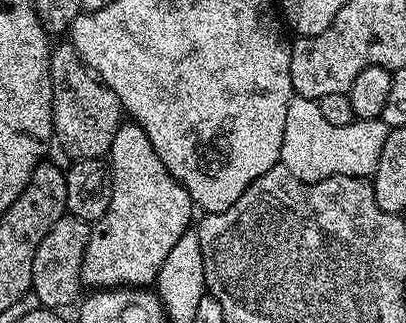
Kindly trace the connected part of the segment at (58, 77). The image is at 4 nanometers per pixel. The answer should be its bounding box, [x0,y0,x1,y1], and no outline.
[49,41,123,160]

